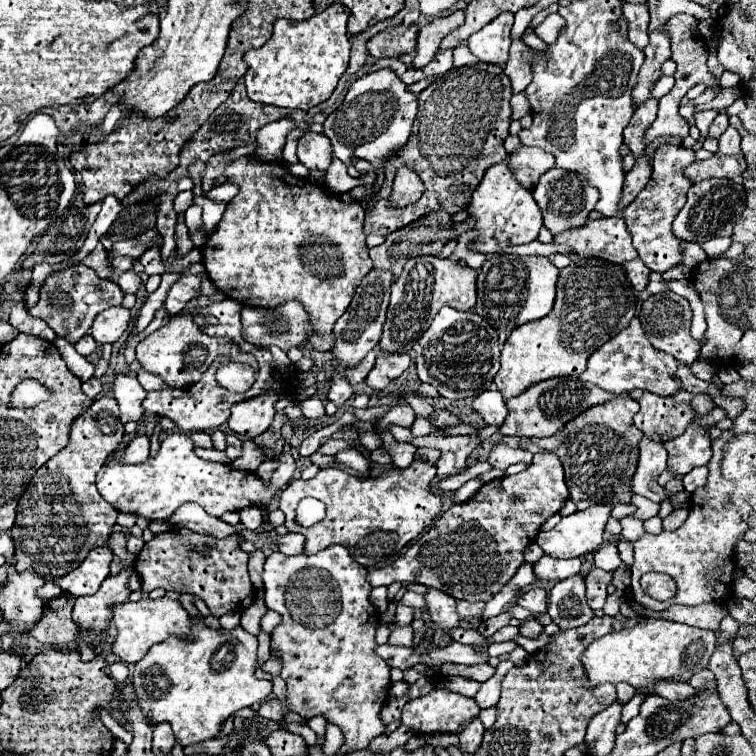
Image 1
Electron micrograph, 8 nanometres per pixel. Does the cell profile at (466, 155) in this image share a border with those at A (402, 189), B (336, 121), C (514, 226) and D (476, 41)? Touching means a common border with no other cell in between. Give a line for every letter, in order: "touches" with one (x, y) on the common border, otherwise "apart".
A: touches (394, 180)
B: touches (410, 133)
C: touches (482, 179)
D: touches (491, 63)

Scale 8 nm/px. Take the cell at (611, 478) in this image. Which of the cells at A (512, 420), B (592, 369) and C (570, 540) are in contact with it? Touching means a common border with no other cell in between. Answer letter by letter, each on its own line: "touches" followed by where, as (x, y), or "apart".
A: touches (572, 418)
B: touches (621, 393)
C: touches (602, 502)

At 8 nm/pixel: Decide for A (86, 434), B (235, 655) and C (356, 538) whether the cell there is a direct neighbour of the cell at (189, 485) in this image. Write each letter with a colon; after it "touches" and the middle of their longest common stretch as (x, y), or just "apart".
A: touches (101, 494)
B: apart
C: touches (284, 487)

